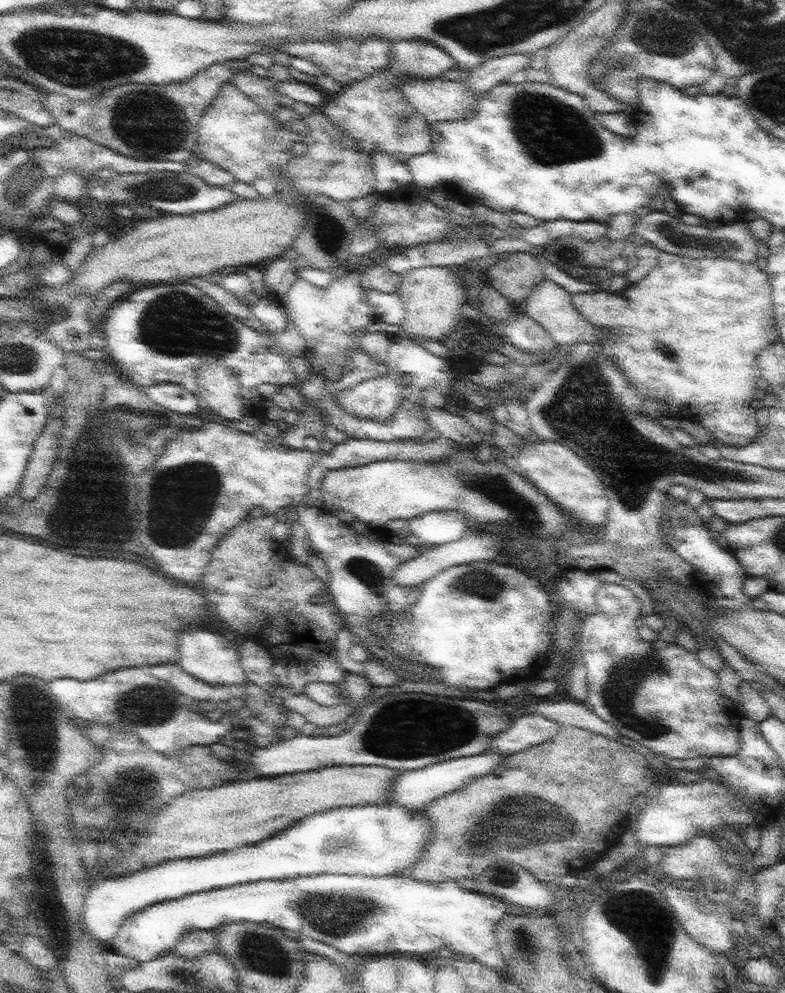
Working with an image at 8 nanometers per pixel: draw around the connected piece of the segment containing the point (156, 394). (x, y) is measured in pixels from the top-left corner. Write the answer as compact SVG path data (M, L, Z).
M176 383L152 385L146 389L148 396L164 408L178 414L192 414L198 408L199 396L194 396L186 387Z

